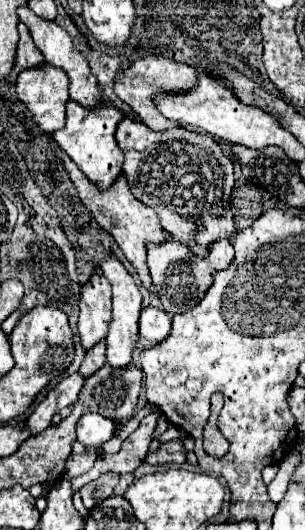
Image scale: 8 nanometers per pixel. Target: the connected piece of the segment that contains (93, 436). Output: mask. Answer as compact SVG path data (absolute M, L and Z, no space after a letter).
M84 414L76 424L76 436L86 448L98 450L114 436L114 428L116 426L110 418L104 418L100 414Z

